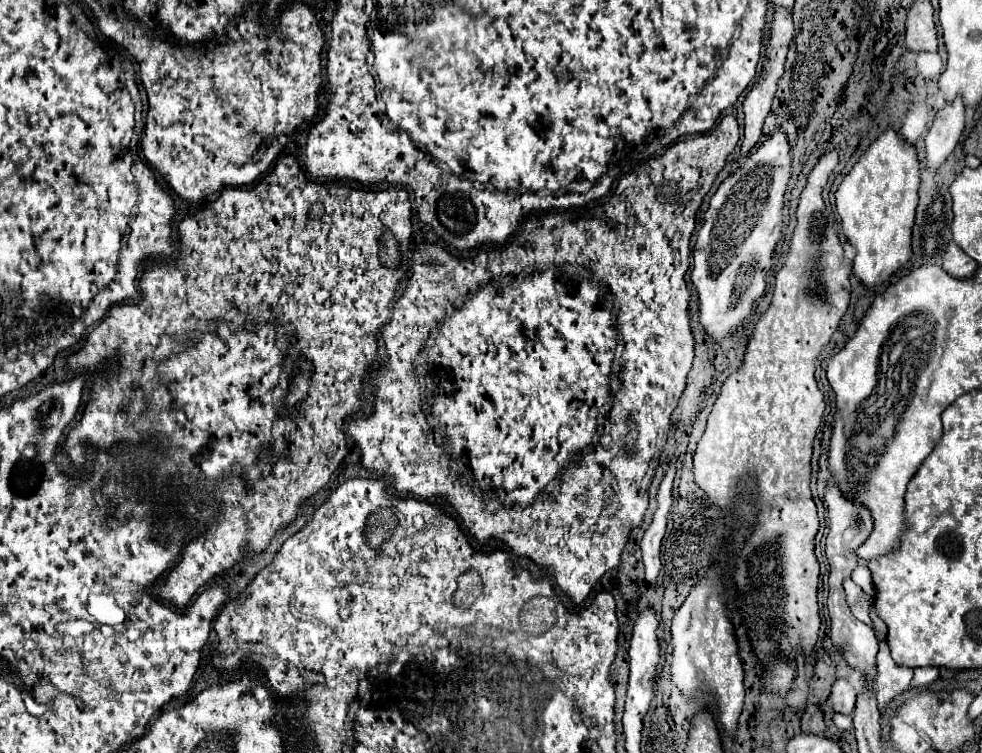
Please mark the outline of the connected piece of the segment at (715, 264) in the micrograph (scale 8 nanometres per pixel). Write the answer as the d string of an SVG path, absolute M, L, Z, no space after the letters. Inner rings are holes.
M784 131L772 133L754 153L750 153L742 167L730 175L710 199L710 209L704 215L704 225L698 231L696 245L692 249L692 273L690 281L698 293L698 321L704 331L712 337L712 341L722 341L736 333L736 329L746 321L752 311L752 305L758 297L762 297L766 287L766 273L772 267L772 255L776 243L782 239L782 205L784 191L790 179L790 145Z

